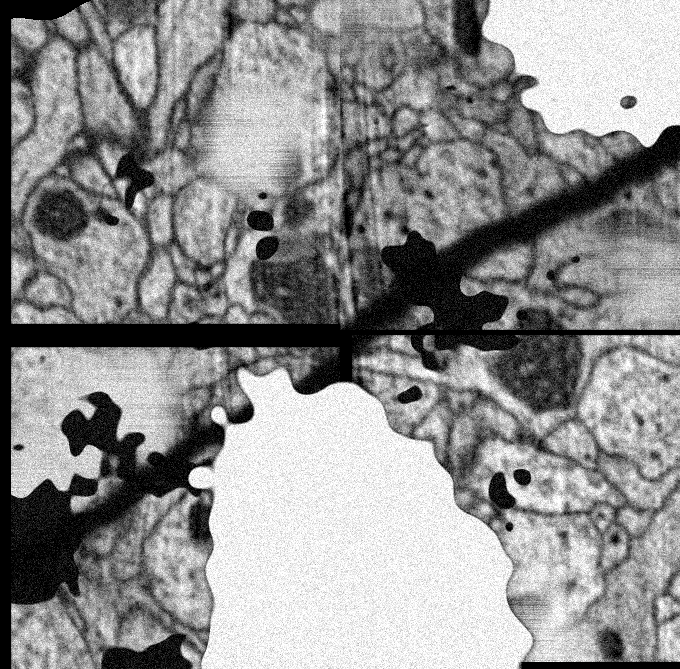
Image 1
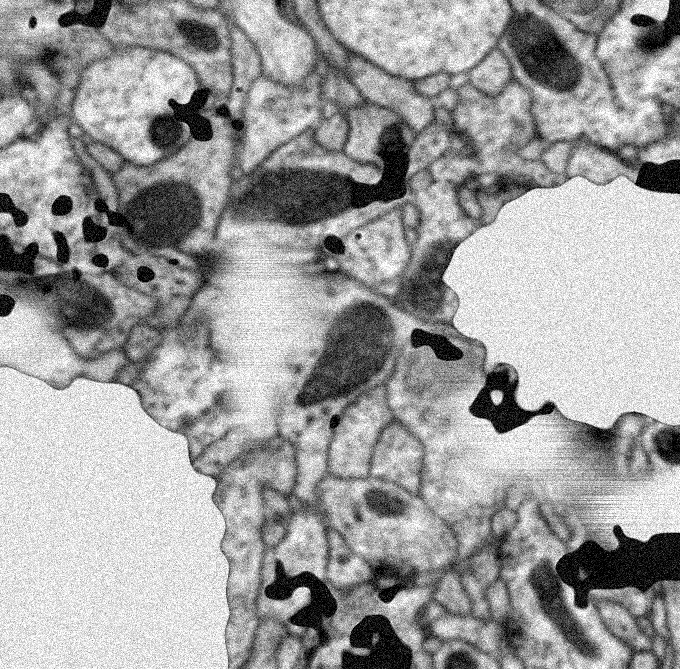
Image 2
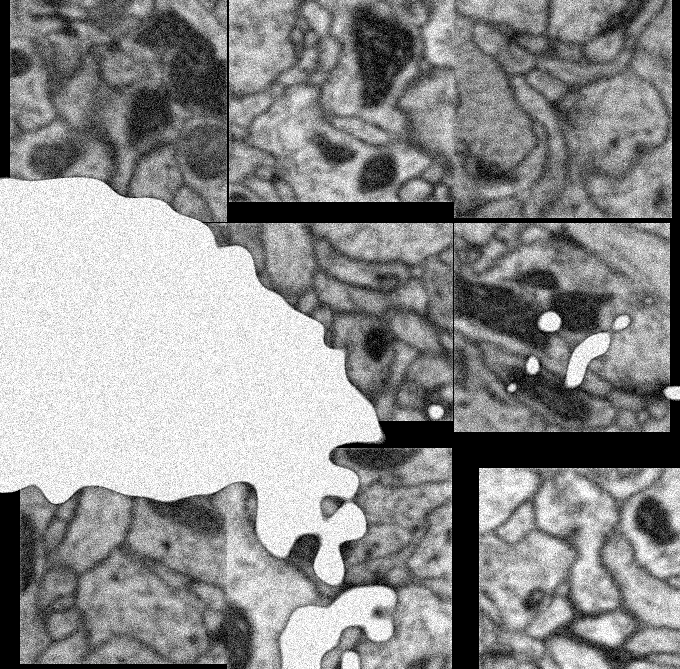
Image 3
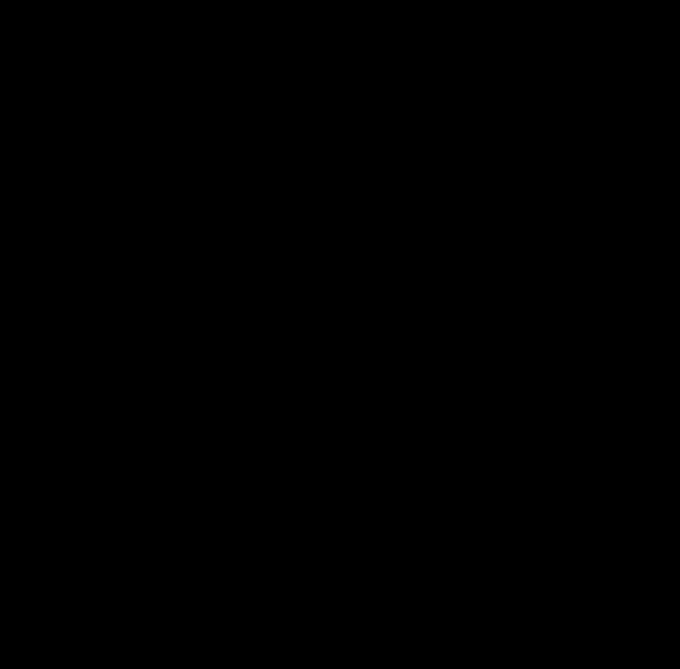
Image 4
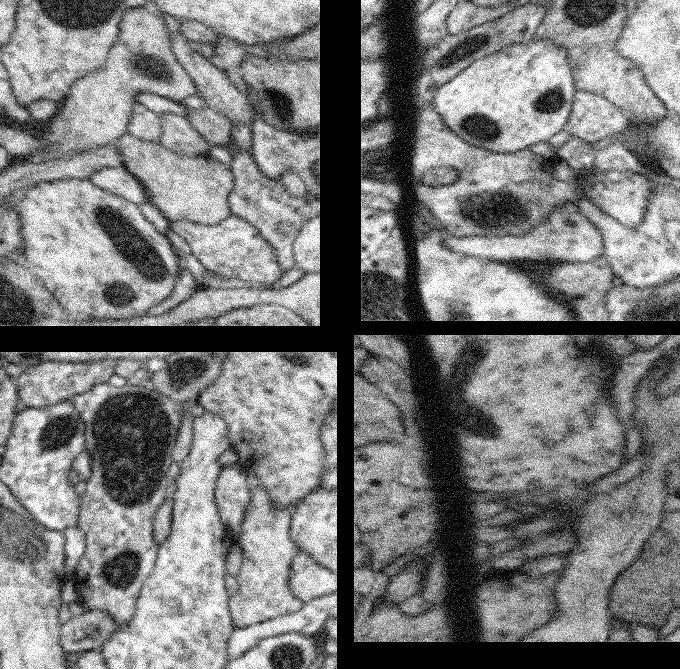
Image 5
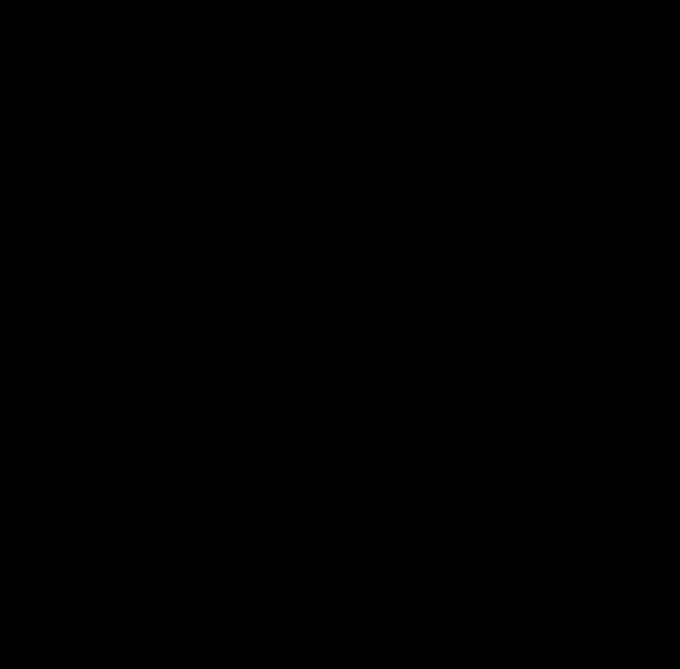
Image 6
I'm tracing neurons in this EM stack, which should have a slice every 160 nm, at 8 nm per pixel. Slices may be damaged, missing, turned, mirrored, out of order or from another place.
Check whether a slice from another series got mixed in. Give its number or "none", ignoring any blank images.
none

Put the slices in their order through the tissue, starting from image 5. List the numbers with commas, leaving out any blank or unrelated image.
5, 2, 3, 1

